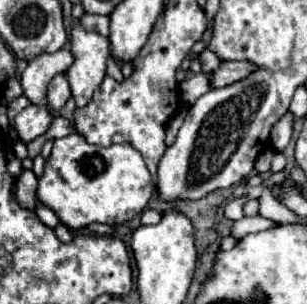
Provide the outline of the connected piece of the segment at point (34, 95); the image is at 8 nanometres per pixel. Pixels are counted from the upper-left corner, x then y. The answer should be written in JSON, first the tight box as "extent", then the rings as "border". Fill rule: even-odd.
{"extent":[20,47,74,105],"border":[[[64,47],[56,53],[42,53],[40,57],[32,59],[20,77],[24,95],[34,105],[44,105],[50,79],[56,73],[64,73],[72,65],[72,61],[74,59],[72,59],[72,53],[68,47]]]}

